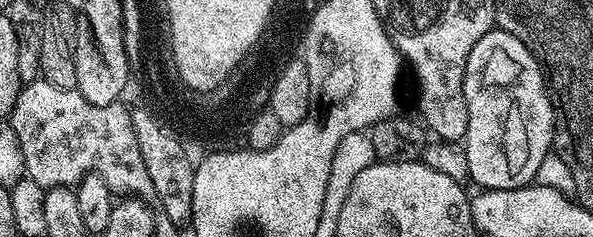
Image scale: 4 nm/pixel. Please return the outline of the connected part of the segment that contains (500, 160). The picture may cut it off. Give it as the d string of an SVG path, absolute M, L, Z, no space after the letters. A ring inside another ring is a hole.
M494 28L483 36L483 40L479 40L479 44L475 44L475 48L471 48L471 56L467 56L463 92L467 96L467 132L463 139L463 149L467 156L467 168L471 182L474 182L481 190L514 190L520 186L530 185L537 177L539 164L543 164L543 156L547 156L551 152L553 145L553 99L549 96L541 63L534 60L529 49L519 40L515 40L515 36L511 36L505 30Z

